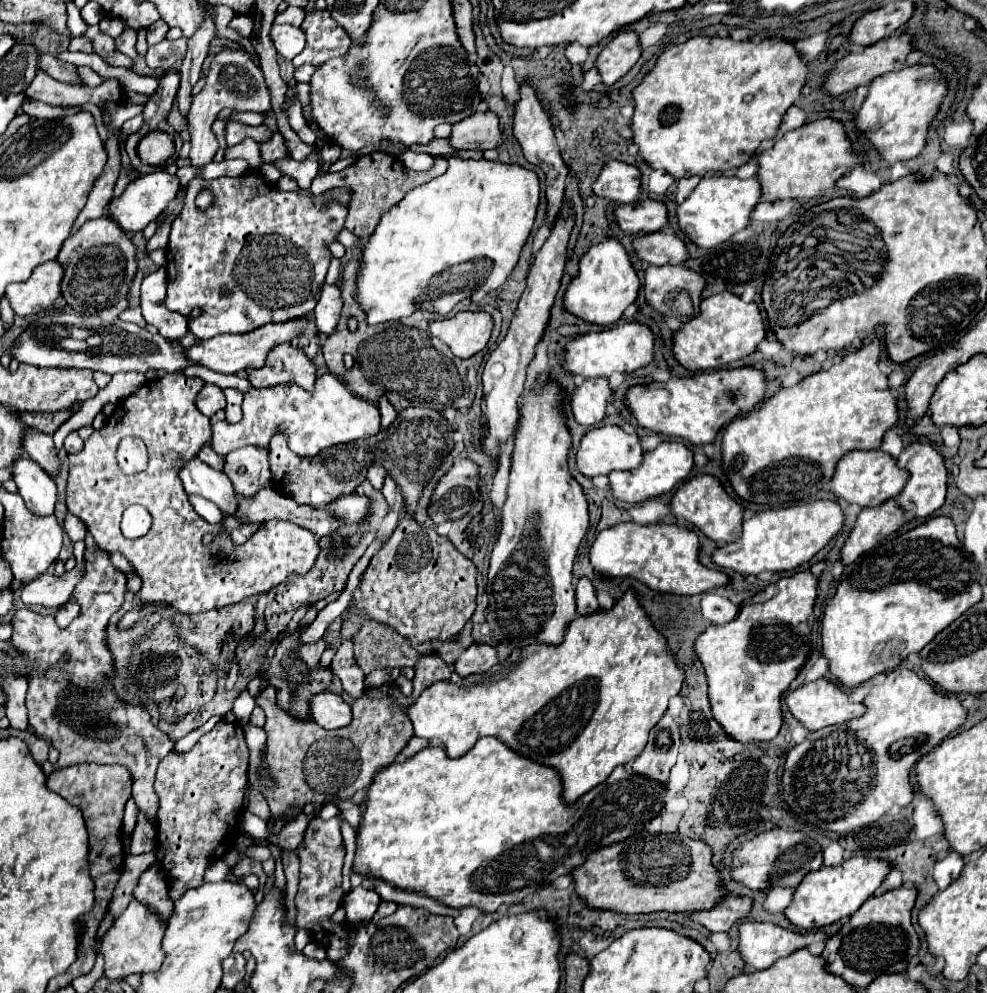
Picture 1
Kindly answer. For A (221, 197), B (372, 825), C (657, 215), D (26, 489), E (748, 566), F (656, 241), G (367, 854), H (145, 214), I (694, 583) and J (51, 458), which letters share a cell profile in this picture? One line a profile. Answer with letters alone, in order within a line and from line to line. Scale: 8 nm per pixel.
A
B G
C
D
E
F
H
I
J

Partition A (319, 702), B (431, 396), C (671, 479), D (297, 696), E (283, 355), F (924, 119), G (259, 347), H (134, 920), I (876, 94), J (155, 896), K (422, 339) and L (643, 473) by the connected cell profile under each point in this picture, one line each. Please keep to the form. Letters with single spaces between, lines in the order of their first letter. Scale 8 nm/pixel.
A
B K
C L
D
E
F I
G
H
J

